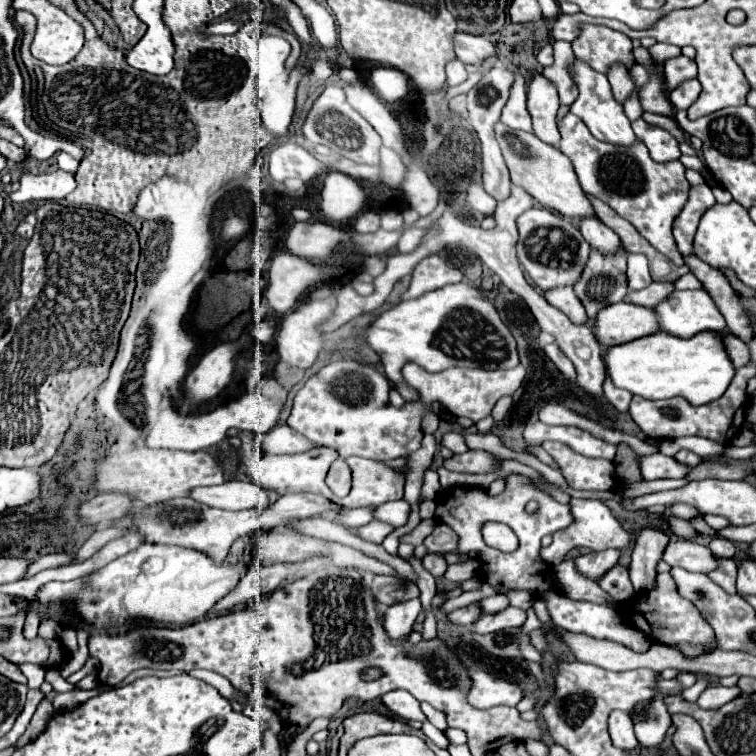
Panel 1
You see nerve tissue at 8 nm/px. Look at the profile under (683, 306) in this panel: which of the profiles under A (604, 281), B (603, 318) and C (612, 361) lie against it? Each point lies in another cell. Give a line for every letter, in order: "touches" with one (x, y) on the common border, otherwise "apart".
A: apart
B: touches (655, 318)
C: touches (685, 337)

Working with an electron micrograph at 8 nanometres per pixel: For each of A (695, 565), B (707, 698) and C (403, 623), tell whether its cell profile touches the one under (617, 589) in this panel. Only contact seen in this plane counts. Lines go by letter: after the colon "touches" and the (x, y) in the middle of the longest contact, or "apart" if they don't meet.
A: apart
B: apart
C: apart

